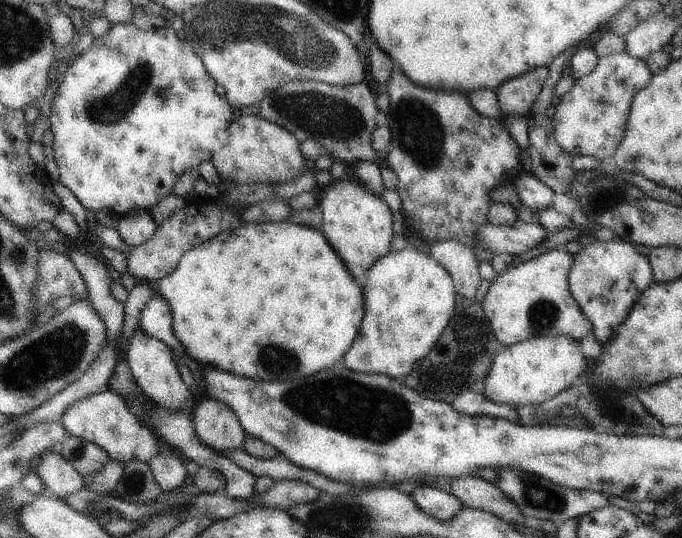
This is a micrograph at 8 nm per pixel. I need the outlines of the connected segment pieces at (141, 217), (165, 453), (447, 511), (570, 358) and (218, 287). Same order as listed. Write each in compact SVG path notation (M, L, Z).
M131 210L118 218L119 237L133 248L144 244L156 232L158 225L147 210Z
M166 448L151 460L149 465L162 493L181 490L187 475L186 461L172 448Z
M416 485L410 490L420 510L441 521L452 518L464 507L455 495L440 490L438 487Z
M536 337L500 351L484 379L483 395L494 404L517 409L526 405L541 405L575 384L586 369L580 343L570 337Z
M286 222L280 224L248 224L238 226L232 232L223 232L209 238L206 242L191 248L179 260L176 270L165 276L158 282L158 293L169 304L172 313L172 330L177 341L183 346L185 355L197 362L200 367L212 367L213 369L230 373L231 375L250 378L255 381L286 382L297 381L310 374L316 374L324 368L332 368L338 360L344 358L344 354L350 350L352 342L358 334L363 316L364 299L363 284L355 281L348 272L339 254L329 245L322 232L304 228L304 226L292 226Z

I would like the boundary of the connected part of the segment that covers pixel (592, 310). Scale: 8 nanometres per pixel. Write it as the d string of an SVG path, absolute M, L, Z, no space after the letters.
M605 235L583 241L582 250L574 255L573 265L569 272L569 289L574 300L580 305L588 320L592 322L593 334L598 336L600 342L608 342L612 334L626 322L630 311L634 308L640 295L648 289L653 282L653 268L648 257L635 252L634 245L628 242Z

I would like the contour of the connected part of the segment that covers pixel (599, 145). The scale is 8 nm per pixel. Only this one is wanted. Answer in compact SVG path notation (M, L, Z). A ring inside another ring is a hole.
M625 50L601 58L590 74L573 82L572 88L560 98L561 101L557 107L553 108L552 130L555 132L555 139L559 145L573 155L592 155L600 160L613 156L624 136L632 99L637 92L648 86L653 75L645 60L634 58Z

